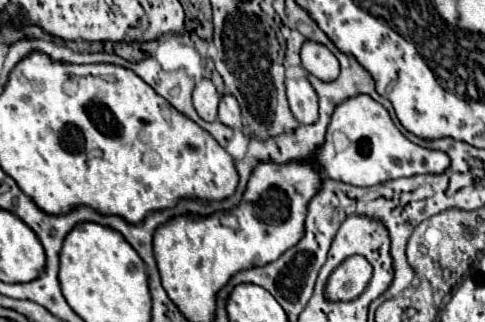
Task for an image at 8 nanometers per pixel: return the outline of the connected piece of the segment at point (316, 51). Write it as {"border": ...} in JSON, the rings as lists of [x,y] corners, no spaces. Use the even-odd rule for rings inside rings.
{"border":[[[304,41],[300,55],[302,55],[302,65],[308,73],[312,73],[324,81],[332,81],[338,77],[338,73],[340,73],[338,59],[322,43]]]}

